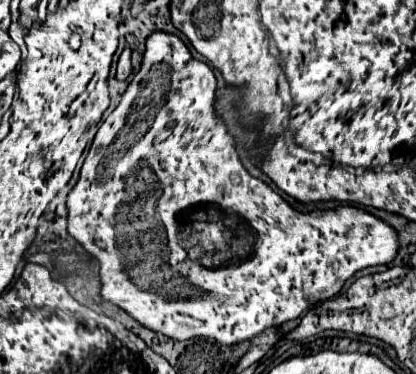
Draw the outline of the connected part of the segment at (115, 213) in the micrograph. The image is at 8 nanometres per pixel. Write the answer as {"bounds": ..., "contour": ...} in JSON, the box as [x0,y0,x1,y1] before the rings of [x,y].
{"bounds":[69,33,397,345],"contour":[[[153,33],[147,39],[147,49],[143,53],[143,65],[135,73],[127,93],[123,95],[119,107],[103,121],[99,127],[93,145],[85,157],[85,165],[81,169],[81,177],[73,191],[69,193],[69,233],[75,237],[101,265],[101,295],[103,299],[119,305],[141,325],[149,327],[155,333],[163,333],[175,341],[185,341],[191,337],[209,337],[225,345],[233,345],[239,341],[249,341],[255,335],[263,333],[269,325],[281,325],[289,319],[297,319],[303,311],[313,307],[319,301],[327,301],[337,295],[345,281],[353,277],[359,269],[371,265],[387,265],[397,255],[397,233],[383,223],[381,219],[357,209],[357,207],[337,207],[335,211],[313,211],[313,213],[297,213],[281,195],[277,195],[269,185],[261,179],[249,175],[249,171],[241,165],[239,155],[233,147],[233,139],[227,133],[225,123],[213,115],[215,103],[215,87],[217,79],[207,63],[199,63],[191,57],[189,49],[177,35],[169,33]]]}

